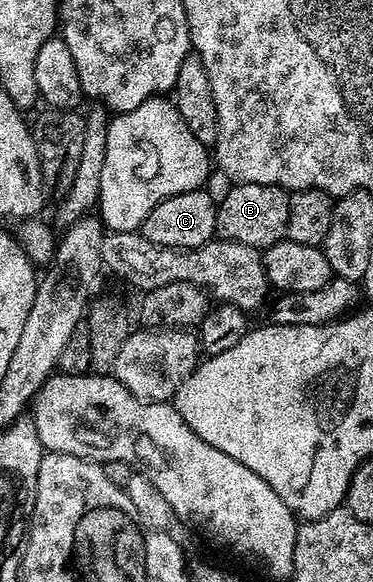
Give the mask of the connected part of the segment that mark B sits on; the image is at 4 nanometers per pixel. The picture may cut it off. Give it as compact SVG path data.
M234 183L224 201L217 206L216 233L221 240L244 243L253 249L265 251L286 237L290 193L279 185Z

